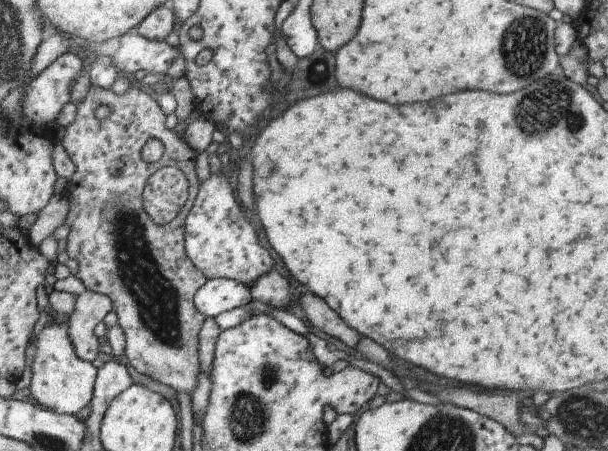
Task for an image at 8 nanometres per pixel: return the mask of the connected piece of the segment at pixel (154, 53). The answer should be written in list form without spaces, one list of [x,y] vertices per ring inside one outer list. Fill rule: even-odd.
[[[141,33],[121,38],[117,52],[111,57],[115,61],[121,76],[131,76],[145,70],[147,75],[169,72],[179,50],[166,41],[152,41]]]

